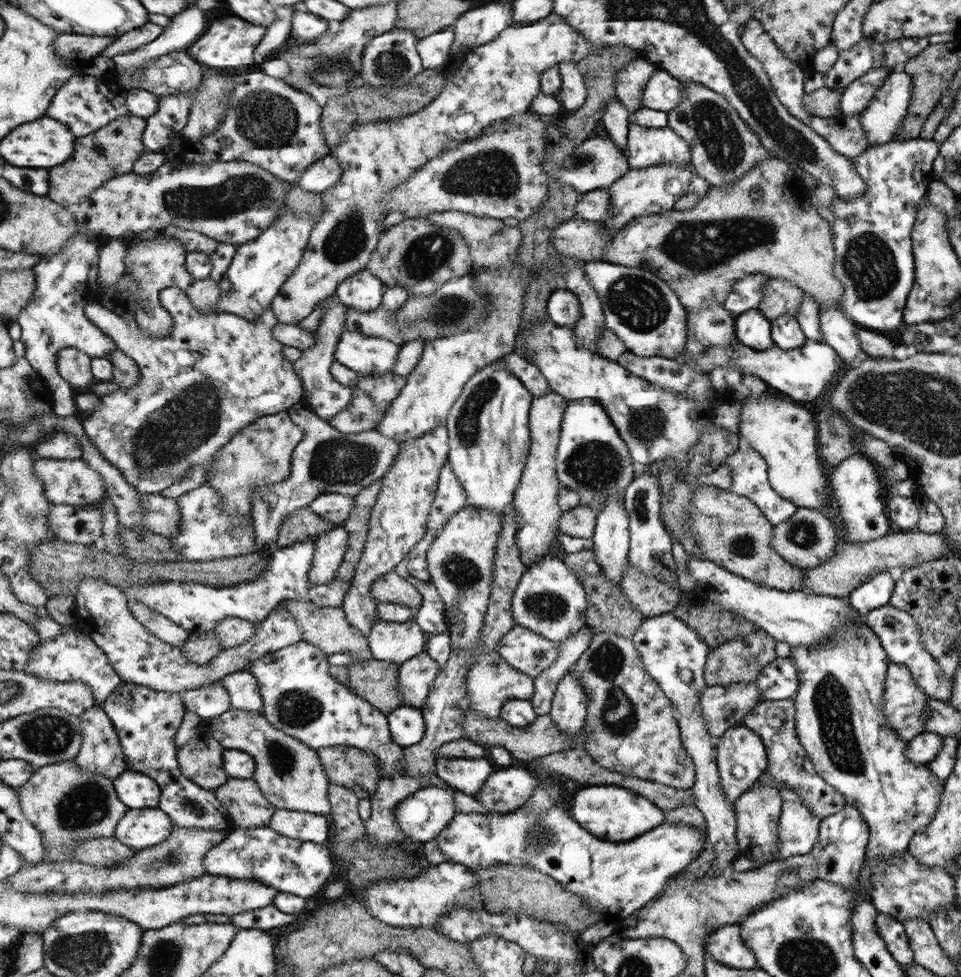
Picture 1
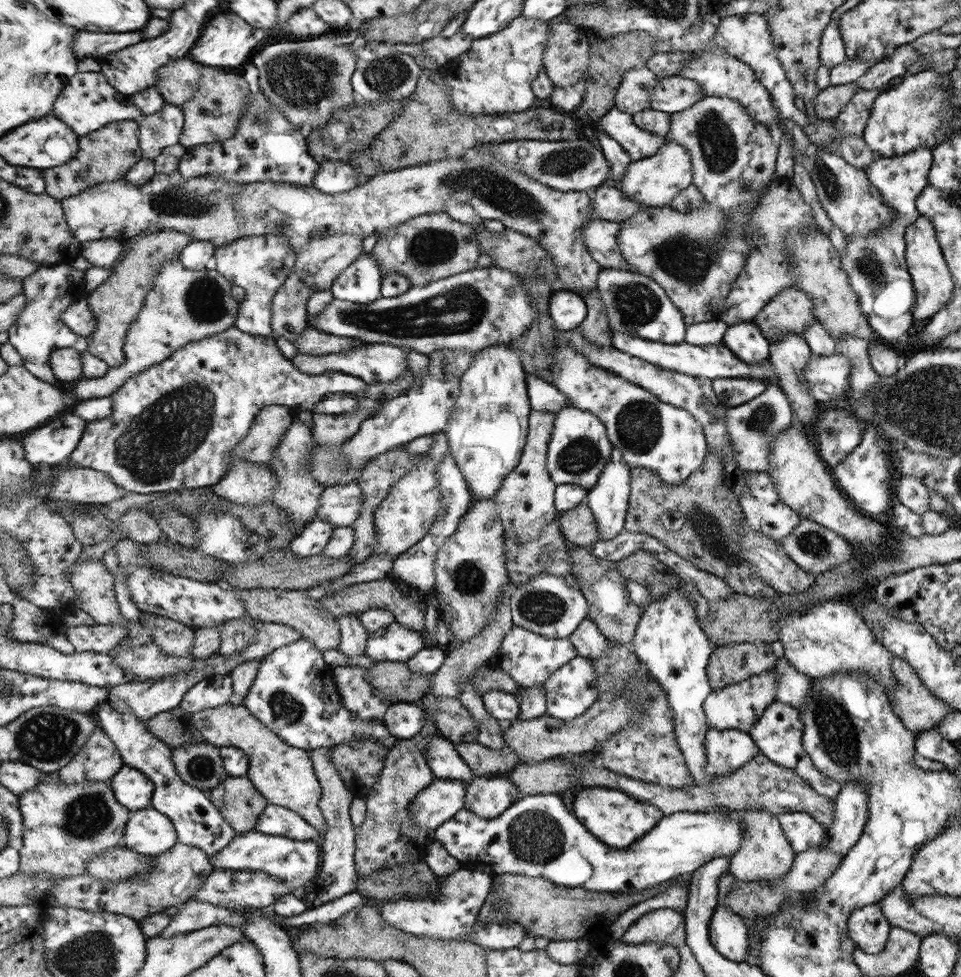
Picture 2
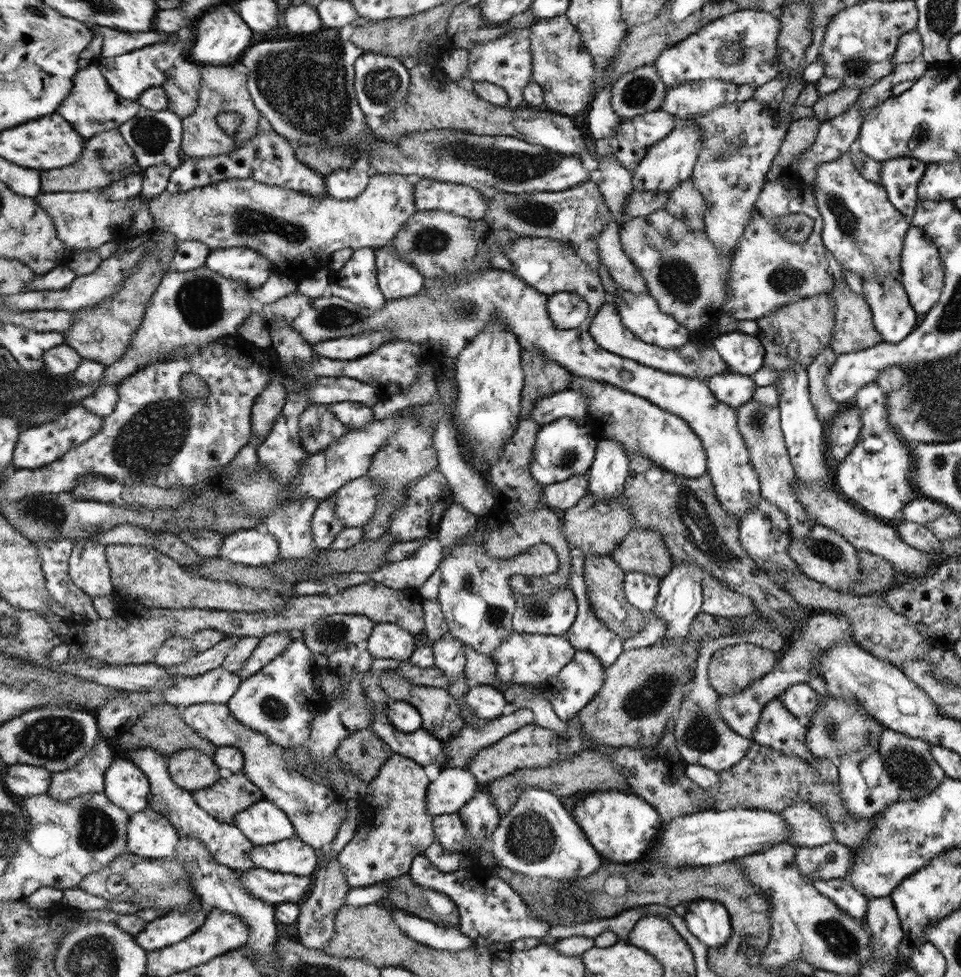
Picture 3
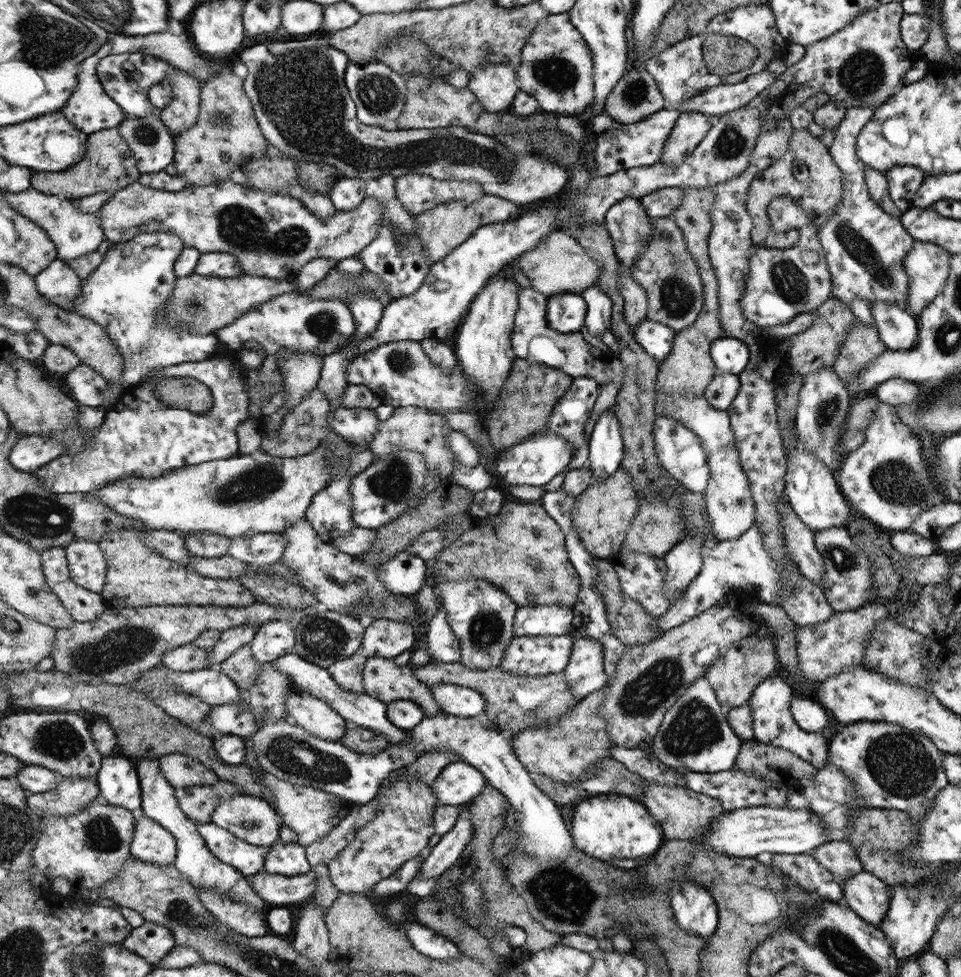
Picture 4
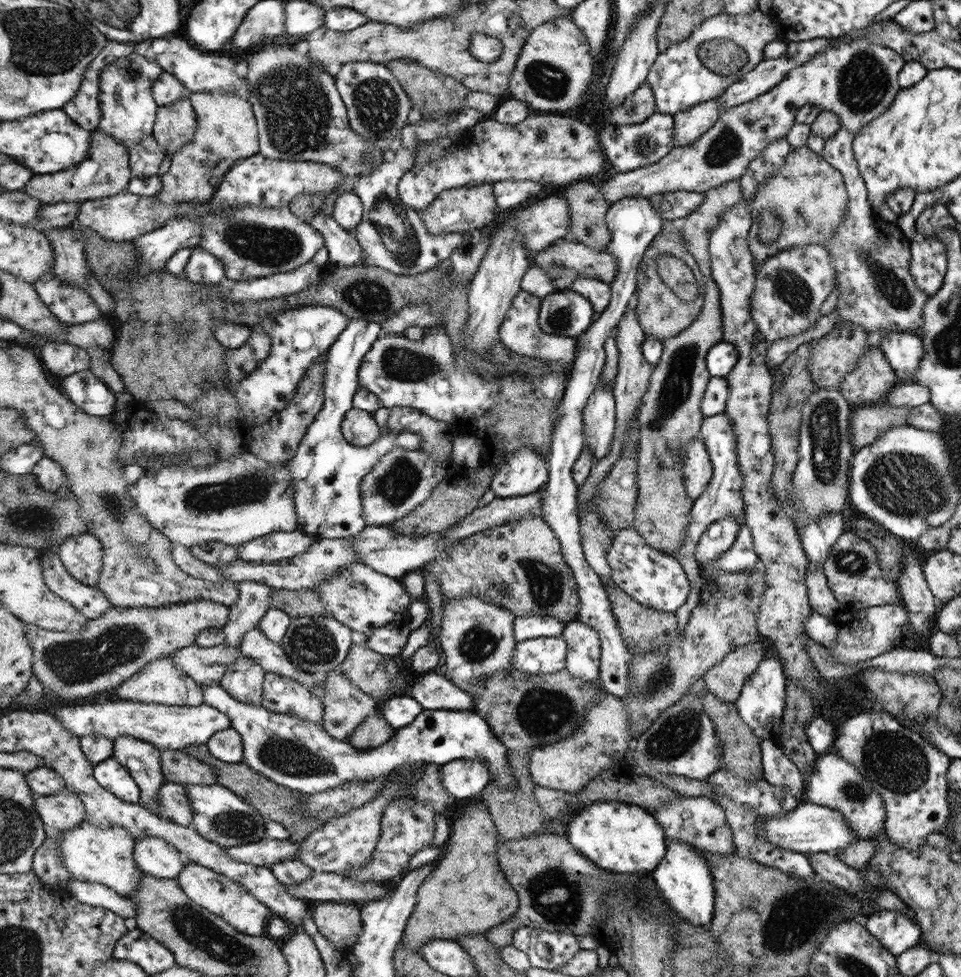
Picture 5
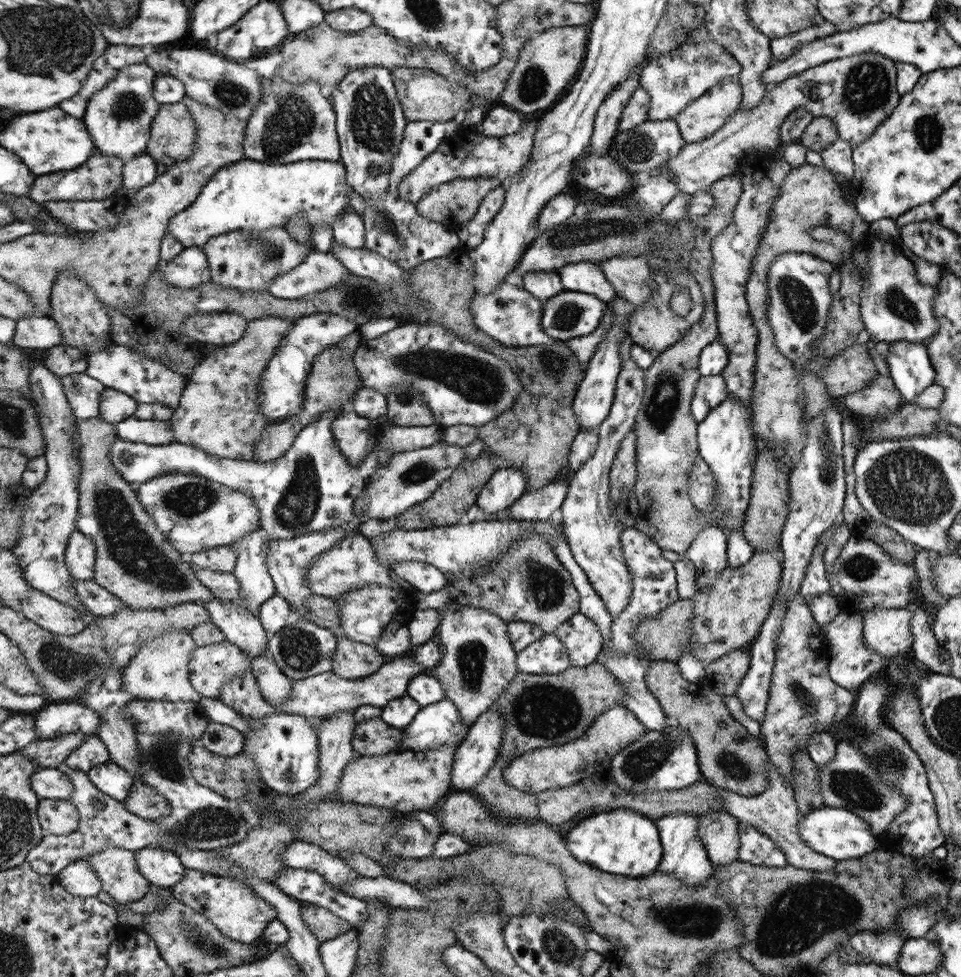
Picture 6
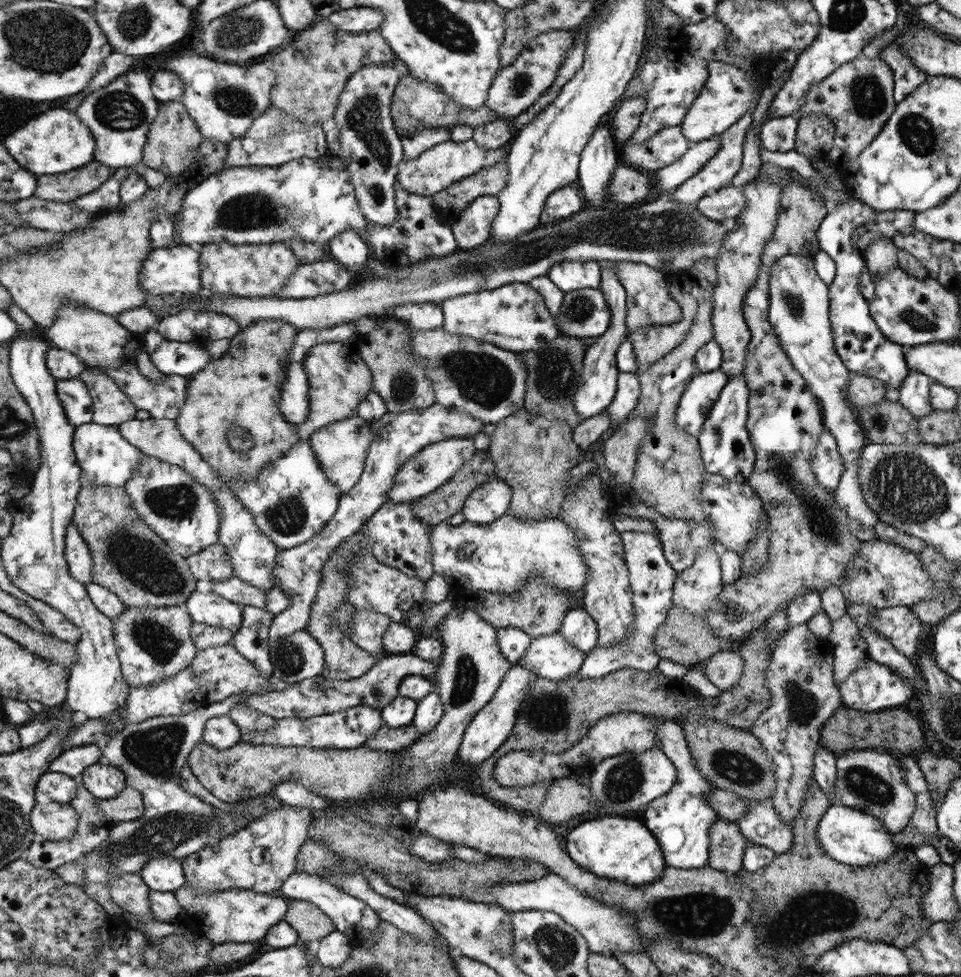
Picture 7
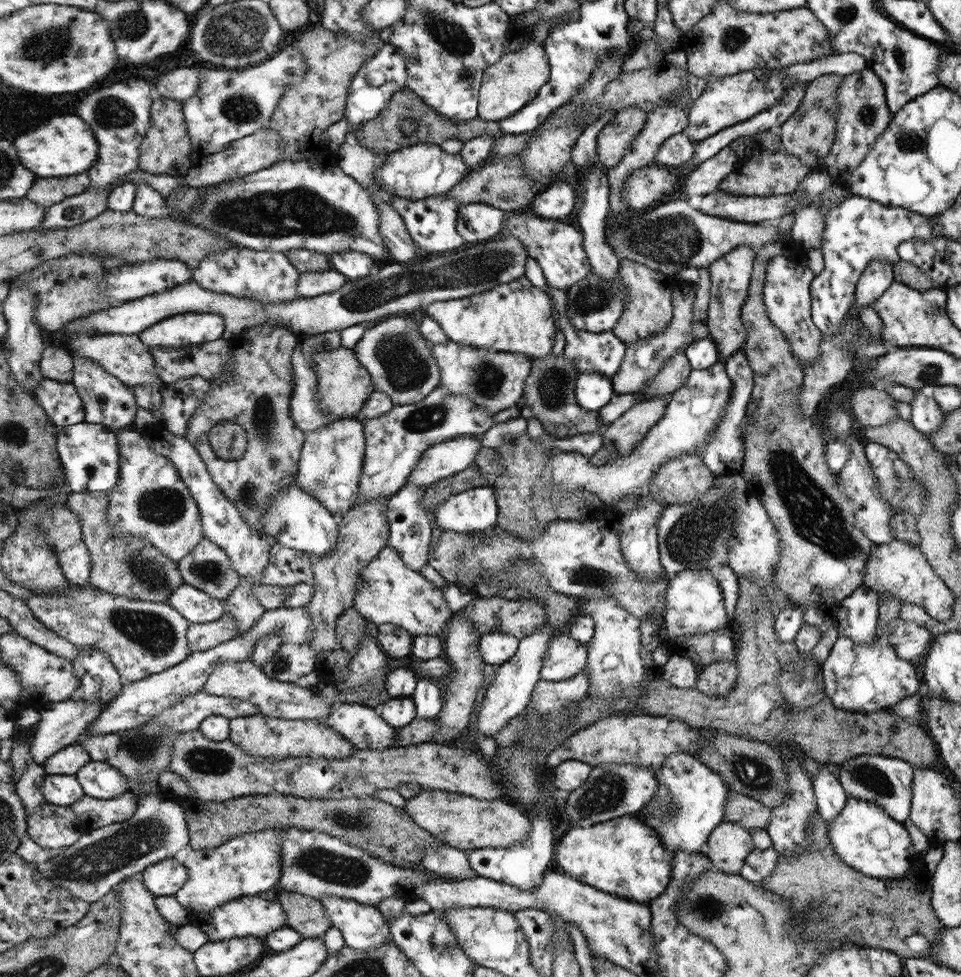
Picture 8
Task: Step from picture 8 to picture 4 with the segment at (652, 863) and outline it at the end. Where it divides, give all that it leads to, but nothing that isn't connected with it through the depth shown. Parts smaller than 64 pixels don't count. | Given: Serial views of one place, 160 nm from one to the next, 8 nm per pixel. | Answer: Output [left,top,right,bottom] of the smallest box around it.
[571,792,666,869]

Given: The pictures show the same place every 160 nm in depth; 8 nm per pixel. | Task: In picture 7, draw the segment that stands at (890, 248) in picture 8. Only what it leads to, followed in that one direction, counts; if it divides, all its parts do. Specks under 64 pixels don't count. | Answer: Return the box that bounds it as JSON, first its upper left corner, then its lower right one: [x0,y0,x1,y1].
[817,197,916,389]

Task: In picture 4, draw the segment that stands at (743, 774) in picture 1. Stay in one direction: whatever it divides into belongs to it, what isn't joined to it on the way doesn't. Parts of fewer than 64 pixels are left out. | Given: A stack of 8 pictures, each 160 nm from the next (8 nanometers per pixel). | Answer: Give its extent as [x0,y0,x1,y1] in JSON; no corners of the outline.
[649,677,743,773]

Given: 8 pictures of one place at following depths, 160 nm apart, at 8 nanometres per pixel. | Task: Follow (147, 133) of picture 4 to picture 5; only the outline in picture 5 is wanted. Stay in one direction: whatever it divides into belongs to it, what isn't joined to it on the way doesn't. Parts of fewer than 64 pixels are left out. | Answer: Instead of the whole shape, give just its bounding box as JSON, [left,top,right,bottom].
[129,135,164,177]

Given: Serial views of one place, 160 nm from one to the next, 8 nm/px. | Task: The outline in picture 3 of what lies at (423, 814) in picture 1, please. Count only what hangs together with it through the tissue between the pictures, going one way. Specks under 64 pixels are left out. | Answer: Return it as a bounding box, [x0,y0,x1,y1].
[427,767,481,816]

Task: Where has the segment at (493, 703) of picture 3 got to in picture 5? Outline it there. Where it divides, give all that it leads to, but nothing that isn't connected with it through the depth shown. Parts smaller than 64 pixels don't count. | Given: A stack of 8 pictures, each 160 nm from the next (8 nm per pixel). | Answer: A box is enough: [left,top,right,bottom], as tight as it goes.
[412,675,474,710]

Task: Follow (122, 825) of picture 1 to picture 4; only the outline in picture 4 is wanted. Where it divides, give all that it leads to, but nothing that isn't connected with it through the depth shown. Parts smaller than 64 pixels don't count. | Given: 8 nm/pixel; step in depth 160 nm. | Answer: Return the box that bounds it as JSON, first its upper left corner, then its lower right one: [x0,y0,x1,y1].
[131,812,177,866]

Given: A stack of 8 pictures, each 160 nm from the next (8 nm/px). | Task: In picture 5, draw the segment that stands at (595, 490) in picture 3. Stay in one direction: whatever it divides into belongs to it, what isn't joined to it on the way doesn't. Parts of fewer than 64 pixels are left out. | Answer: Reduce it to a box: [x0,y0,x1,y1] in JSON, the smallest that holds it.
[582,381,616,465]

